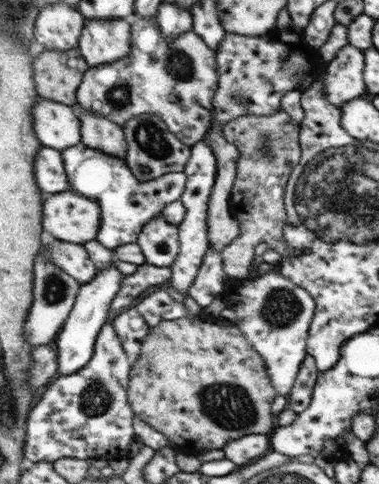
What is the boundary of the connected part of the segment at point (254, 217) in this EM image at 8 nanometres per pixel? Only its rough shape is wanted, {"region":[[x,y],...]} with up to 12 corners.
{"region":[[283,109],[223,127],[236,146],[230,210],[240,235],[221,251],[229,282],[264,242],[281,258],[284,195],[299,122]]}

